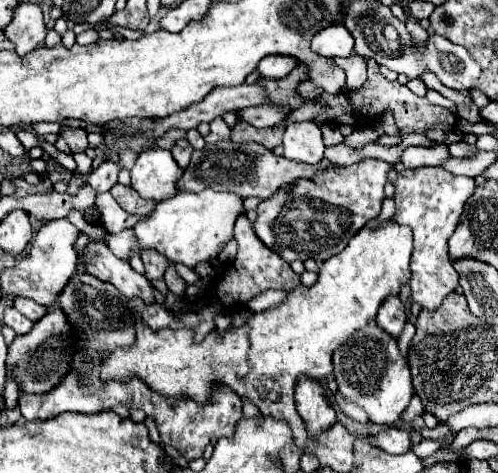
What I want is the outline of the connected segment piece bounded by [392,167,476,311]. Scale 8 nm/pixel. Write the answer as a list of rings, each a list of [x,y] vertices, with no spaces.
[[[418,167],[400,171],[394,181],[396,213],[392,217],[398,225],[408,225],[414,233],[414,251],[410,257],[410,287],[412,299],[424,309],[438,309],[444,297],[458,287],[458,273],[448,257],[448,239],[454,233],[466,199],[474,193],[476,183],[470,177],[458,177],[442,167]]]

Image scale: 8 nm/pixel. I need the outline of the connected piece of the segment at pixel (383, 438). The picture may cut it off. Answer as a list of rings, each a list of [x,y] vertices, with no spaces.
[[[388,427],[388,429],[380,431],[376,439],[378,439],[380,449],[382,449],[382,451],[386,451],[386,453],[402,455],[402,453],[410,451],[410,433],[408,433],[408,431]]]

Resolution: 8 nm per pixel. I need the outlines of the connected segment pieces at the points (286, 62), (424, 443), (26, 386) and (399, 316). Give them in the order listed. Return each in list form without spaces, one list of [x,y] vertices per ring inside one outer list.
[[[268,55],[260,61],[258,69],[268,79],[282,79],[286,77],[294,67],[298,65],[298,59],[288,55]]]
[[[446,435],[444,439],[422,439],[420,443],[413,444],[411,450],[418,455],[418,457],[428,457],[428,455],[434,455],[436,451],[448,447],[452,441],[454,441],[456,435]]]
[[[52,307],[40,321],[34,323],[32,331],[26,335],[16,335],[8,347],[6,369],[10,377],[18,383],[20,391],[44,395],[52,391],[62,377],[66,377],[70,363],[64,361],[64,351],[70,351],[72,325],[60,307]]]
[[[398,295],[386,297],[386,301],[382,301],[376,323],[392,337],[400,337],[406,323],[406,313],[404,313],[404,303],[400,301]]]

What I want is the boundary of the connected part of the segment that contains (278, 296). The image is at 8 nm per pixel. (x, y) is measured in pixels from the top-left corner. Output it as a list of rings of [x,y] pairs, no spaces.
[[[266,291],[266,293],[260,293],[258,297],[254,297],[254,301],[246,303],[244,307],[246,307],[248,311],[252,311],[252,313],[258,313],[258,311],[264,311],[264,309],[268,309],[268,307],[280,305],[280,303],[284,301],[284,297],[286,297],[284,291]]]

